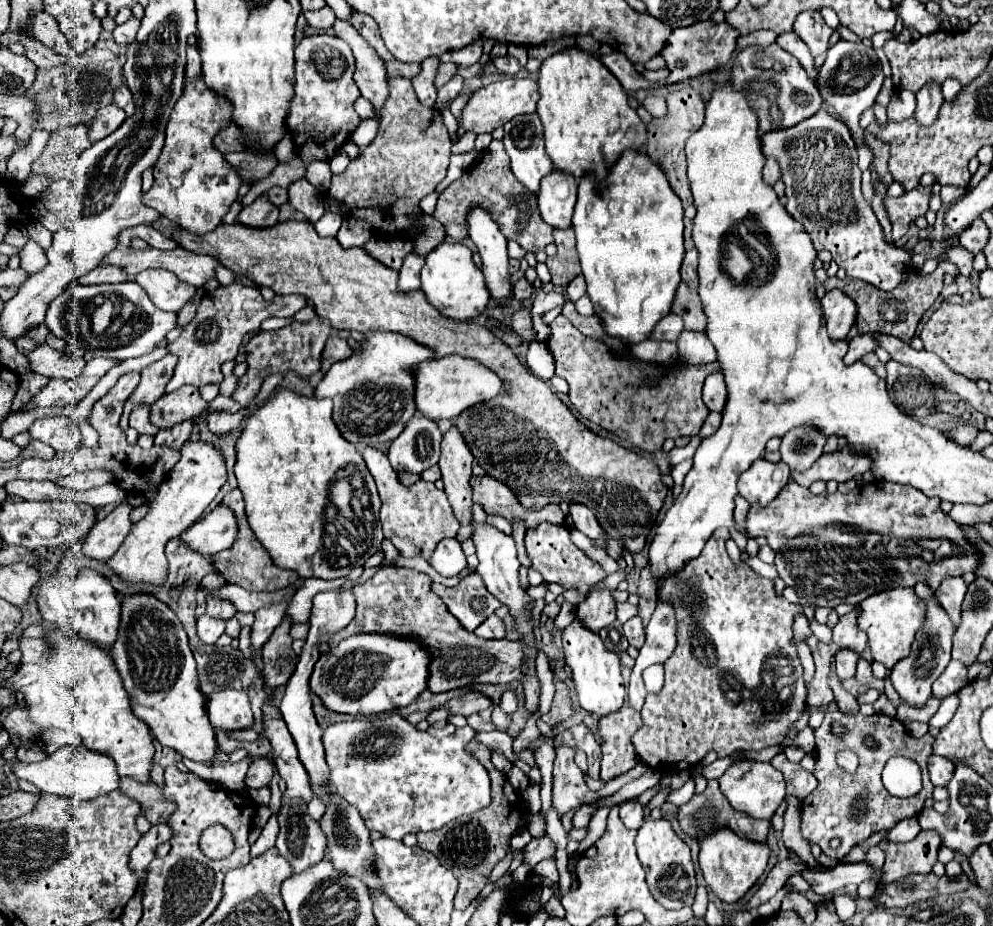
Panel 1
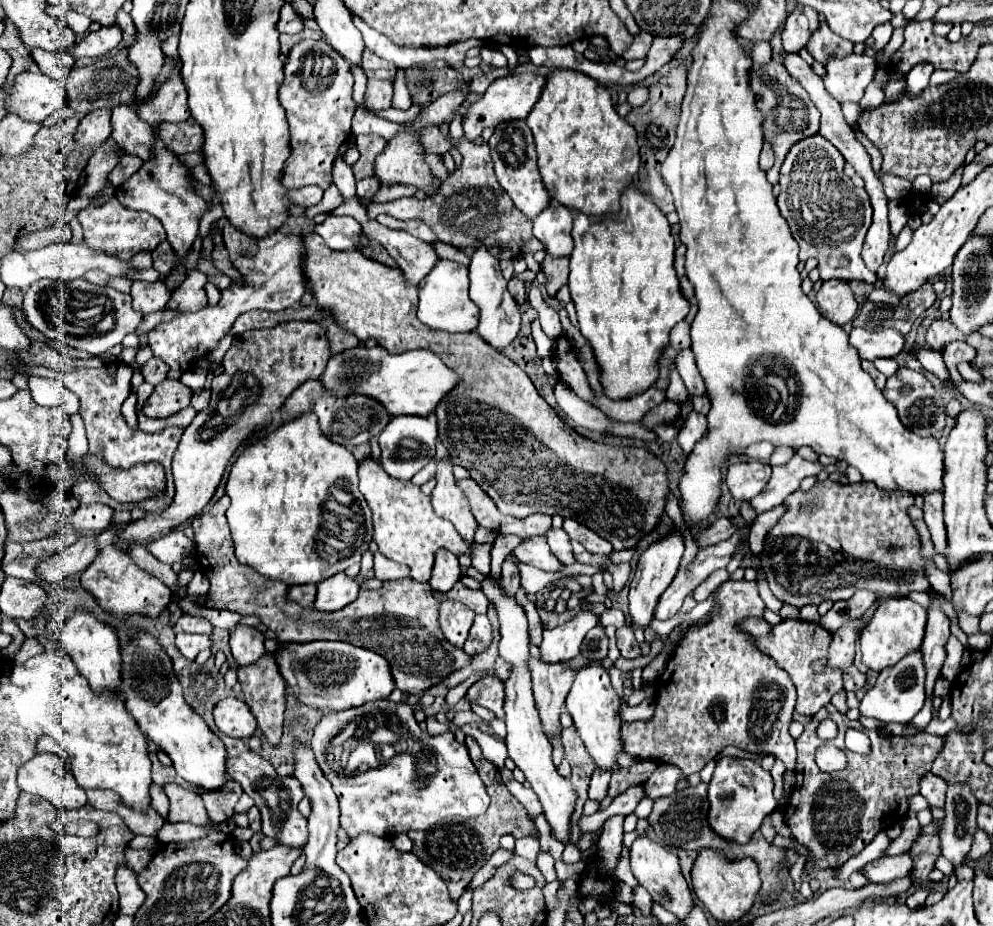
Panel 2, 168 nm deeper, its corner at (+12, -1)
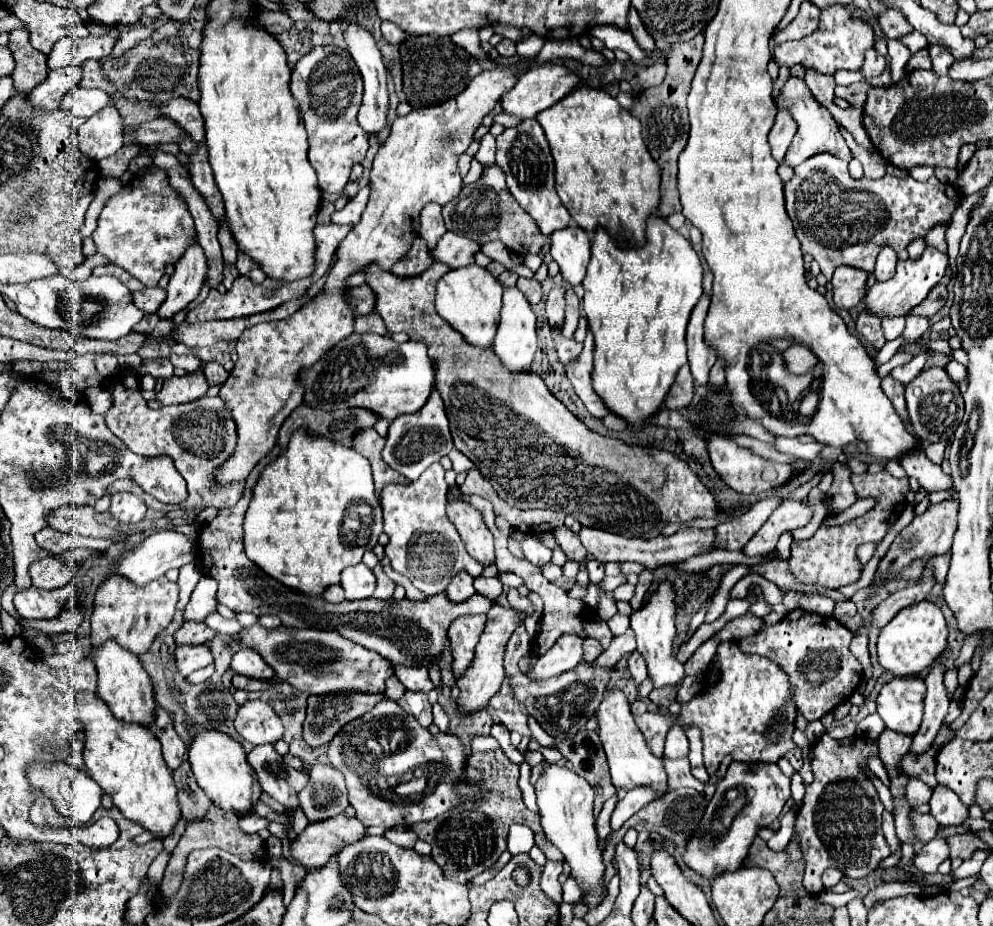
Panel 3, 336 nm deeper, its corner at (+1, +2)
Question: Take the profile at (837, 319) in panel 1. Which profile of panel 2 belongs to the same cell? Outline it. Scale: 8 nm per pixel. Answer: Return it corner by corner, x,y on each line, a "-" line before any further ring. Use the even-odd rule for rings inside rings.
831,278
823,282
821,290
817,292
817,306
825,318
839,326
851,322
857,314
857,300
853,298
847,280
841,278

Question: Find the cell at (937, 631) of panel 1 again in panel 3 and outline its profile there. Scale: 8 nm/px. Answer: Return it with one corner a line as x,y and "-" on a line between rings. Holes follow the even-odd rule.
894,677
876,697
878,715
896,733
916,733
924,713
924,695
926,683
922,677

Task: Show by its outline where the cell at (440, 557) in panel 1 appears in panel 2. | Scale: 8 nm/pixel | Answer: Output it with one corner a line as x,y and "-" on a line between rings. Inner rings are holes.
439,550
429,584
433,590
445,594
455,586
455,582
459,580
459,574
461,574
461,570
459,570
457,556
451,554
449,550

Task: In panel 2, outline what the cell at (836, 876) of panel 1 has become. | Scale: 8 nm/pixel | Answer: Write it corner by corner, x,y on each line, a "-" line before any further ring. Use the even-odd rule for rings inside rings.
909,852
899,856
883,856
875,862
869,862
863,872
871,882
891,882
913,872
913,856

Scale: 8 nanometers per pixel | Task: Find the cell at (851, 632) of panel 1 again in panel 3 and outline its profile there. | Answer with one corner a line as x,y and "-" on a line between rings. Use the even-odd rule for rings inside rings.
950,499
950,501
942,501
938,505
930,505
930,509
924,515
914,517
914,521
896,535
888,553
880,561
878,569
880,569
880,575
884,573
884,583
878,583
878,585
870,583
866,599
872,599
876,593
882,593
884,587
892,581
892,575
898,575
898,571
904,571
916,559
920,559
924,555
944,555
944,553
948,553
950,547
952,547
954,531
956,531
956,513
958,513
958,501

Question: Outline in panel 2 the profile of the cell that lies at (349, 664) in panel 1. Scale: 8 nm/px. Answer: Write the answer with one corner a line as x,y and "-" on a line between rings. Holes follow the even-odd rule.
291,642
279,644
273,654
287,688
311,708
345,710
361,706
369,700
387,698
395,688
385,658
349,642

